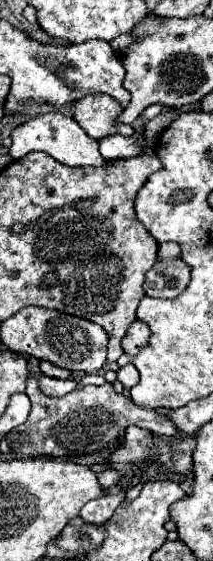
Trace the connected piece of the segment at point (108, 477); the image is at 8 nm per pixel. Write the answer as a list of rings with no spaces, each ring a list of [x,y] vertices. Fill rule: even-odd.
[[[105,470],[98,474],[98,482],[103,489],[115,485],[118,479],[121,479],[121,474],[117,470]]]

